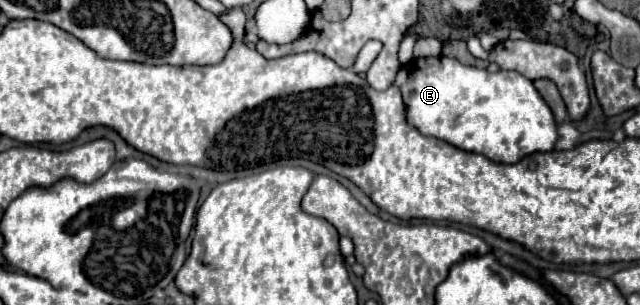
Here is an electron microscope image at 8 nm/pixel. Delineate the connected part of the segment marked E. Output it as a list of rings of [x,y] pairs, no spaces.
[[[425,57],[413,59],[403,65],[395,77],[395,85],[401,89],[405,103],[405,119],[419,133],[447,141],[449,145],[485,155],[495,163],[517,163],[523,157],[537,151],[551,151],[557,141],[557,125],[551,109],[541,99],[533,83],[517,71],[497,71],[489,73],[487,69],[477,69],[459,63],[451,57]]]

